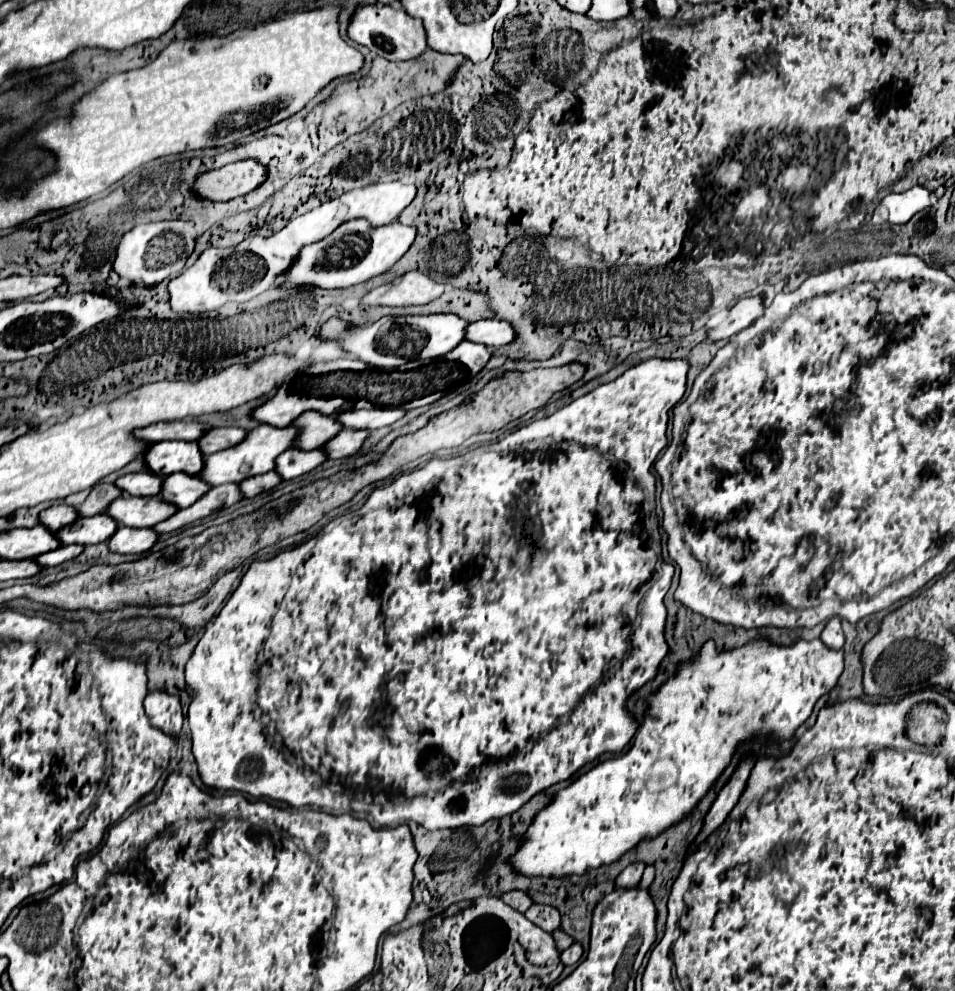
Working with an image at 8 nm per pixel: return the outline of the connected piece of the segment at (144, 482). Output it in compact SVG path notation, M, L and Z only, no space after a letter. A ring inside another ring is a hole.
M136 472L118 478L116 486L132 496L158 496L162 478L156 478L156 474L152 472Z

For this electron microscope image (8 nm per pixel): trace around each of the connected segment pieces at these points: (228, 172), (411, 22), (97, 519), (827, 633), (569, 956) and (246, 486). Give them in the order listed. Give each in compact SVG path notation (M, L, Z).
M242 160L200 174L192 188L198 198L208 198L210 202L228 202L250 194L262 186L266 178L268 170L264 166L260 166L256 160Z
M364 6L358 8L354 14L348 36L360 46L366 46L370 52L374 52L380 58L400 62L400 60L412 60L418 58L428 46L426 46L426 30L418 18L408 16L404 10L396 10L392 6Z
M106 512L96 514L90 518L78 518L74 524L64 526L56 536L62 540L62 544L98 544L112 538L112 534L118 530L118 524L114 518L110 518Z
M832 618L826 628L820 634L820 640L834 650L840 650L844 646L844 634L842 634L842 626L840 626L840 618Z
M574 942L570 948L566 948L562 952L562 964L572 966L572 964L576 964L580 960L580 956L582 956L582 946L578 942Z
M268 472L268 474L252 476L252 478L244 480L244 482L240 482L240 486L242 486L242 494L244 494L246 498L254 498L254 496L258 496L258 494L262 494L262 492L268 492L268 490L276 488L280 482L282 482L280 474Z

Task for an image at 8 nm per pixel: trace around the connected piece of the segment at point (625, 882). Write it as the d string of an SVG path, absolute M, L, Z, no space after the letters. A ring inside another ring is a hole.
M636 862L636 864L630 864L628 868L624 868L620 872L620 876L616 878L616 888L624 888L624 886L636 886L642 878L642 872L644 872L646 864L644 862Z

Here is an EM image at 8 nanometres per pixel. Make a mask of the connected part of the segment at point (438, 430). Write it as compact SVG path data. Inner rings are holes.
M572 362L572 364L560 366L560 368L538 368L532 372L506 372L504 376L494 378L480 394L476 394L466 404L460 404L460 406L452 408L450 412L444 412L444 414L432 418L428 422L428 426L418 432L394 440L394 444L388 448L390 458L394 464L398 462L398 466L400 466L402 462L412 462L412 460L416 460L424 454L432 454L440 448L456 448L474 434L496 432L496 430L504 428L506 424L510 424L512 420L524 416L526 412L542 408L556 392L578 382L582 378L584 370L586 368L582 364Z

